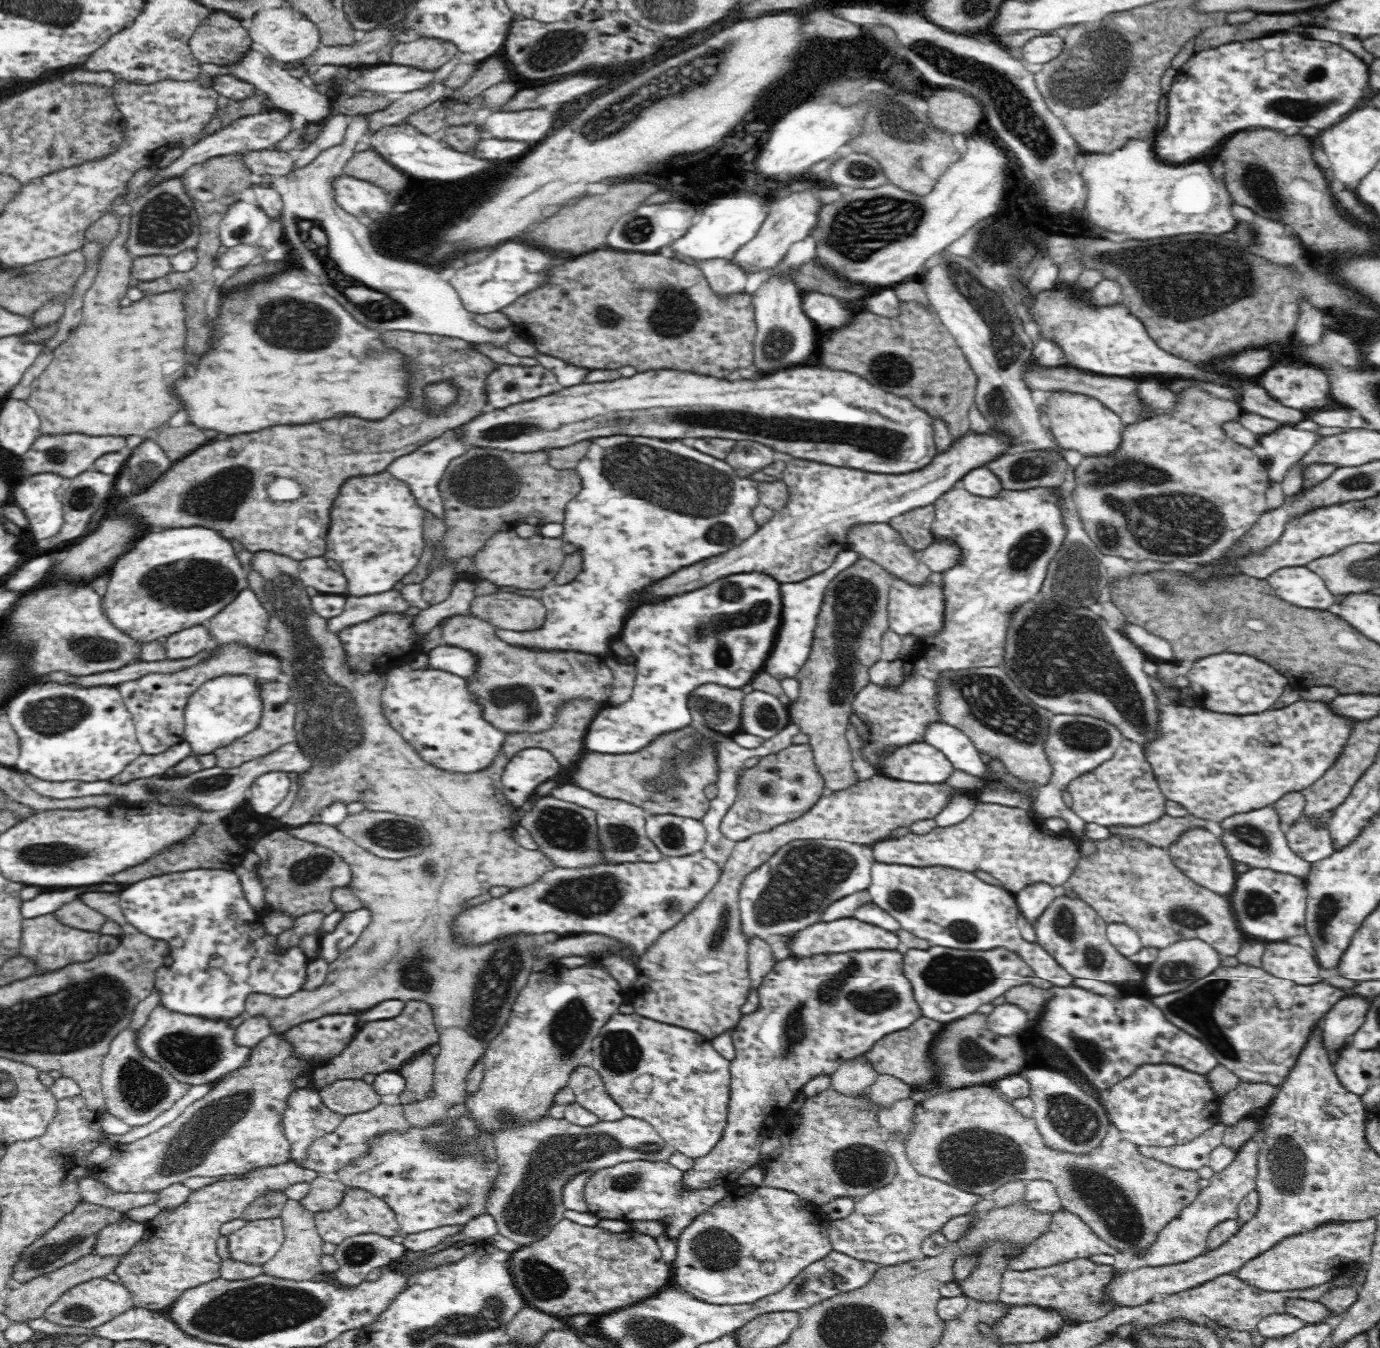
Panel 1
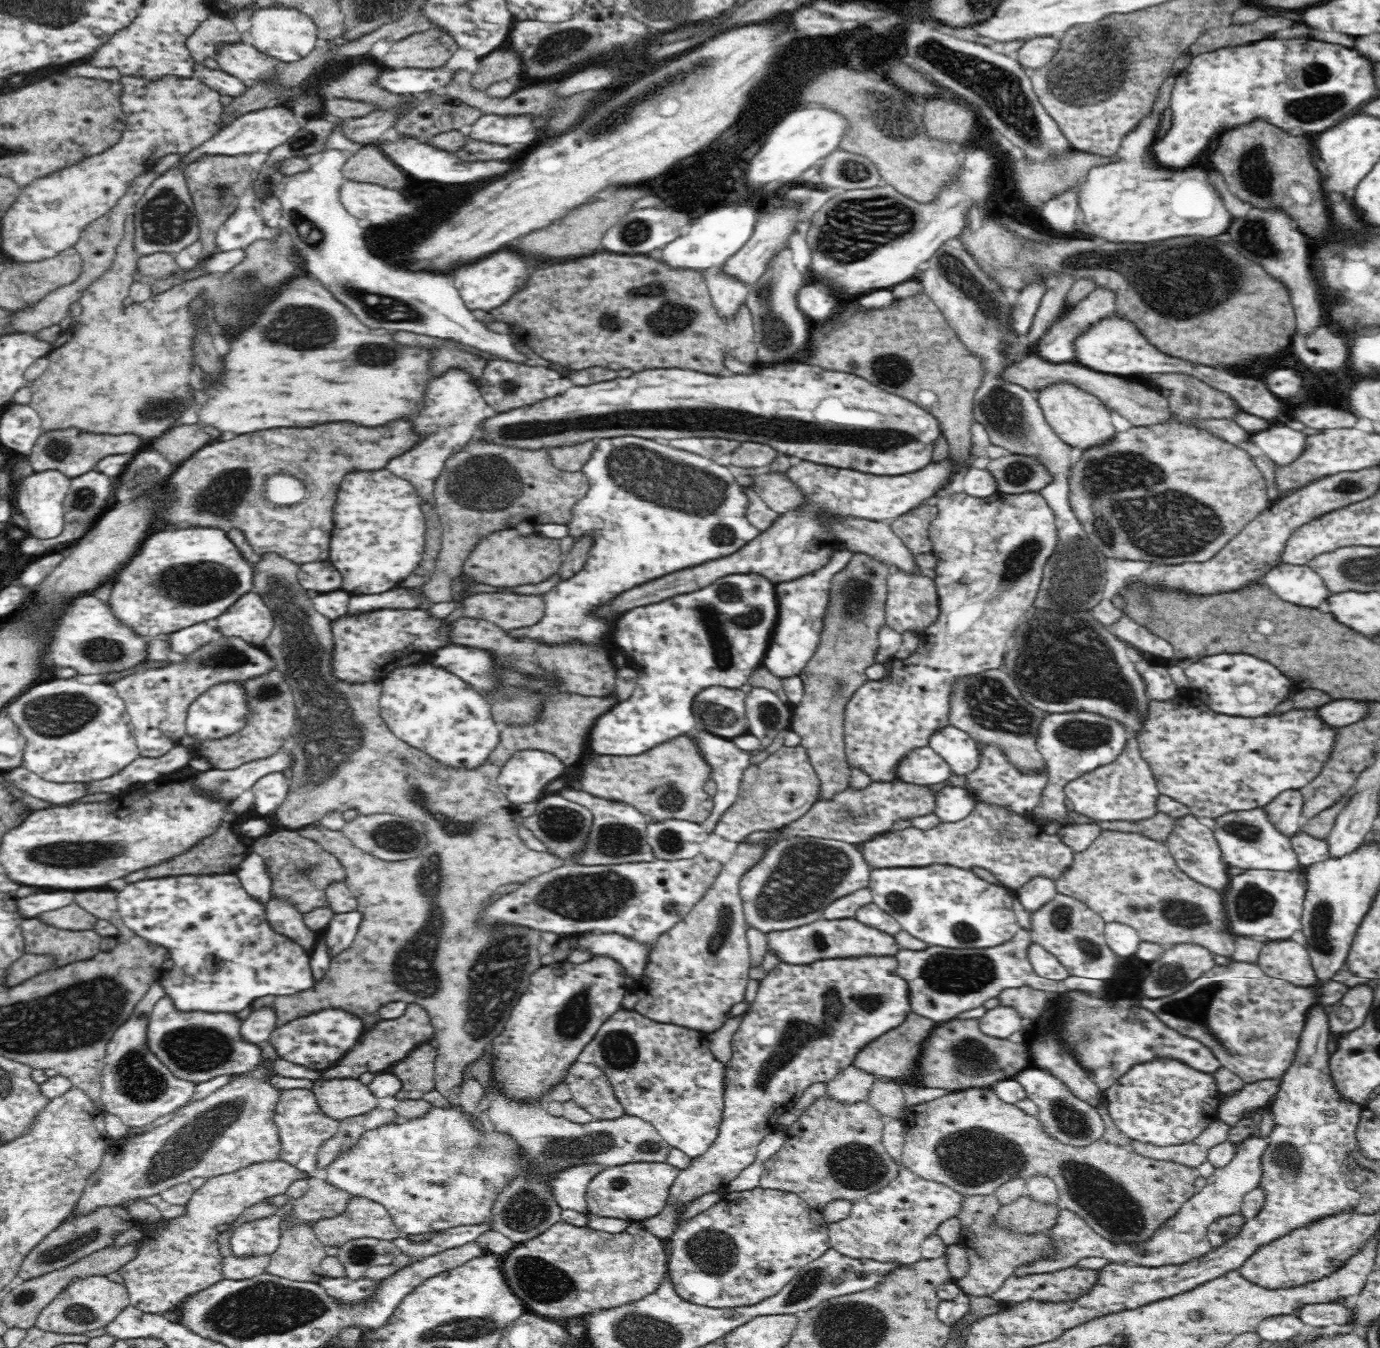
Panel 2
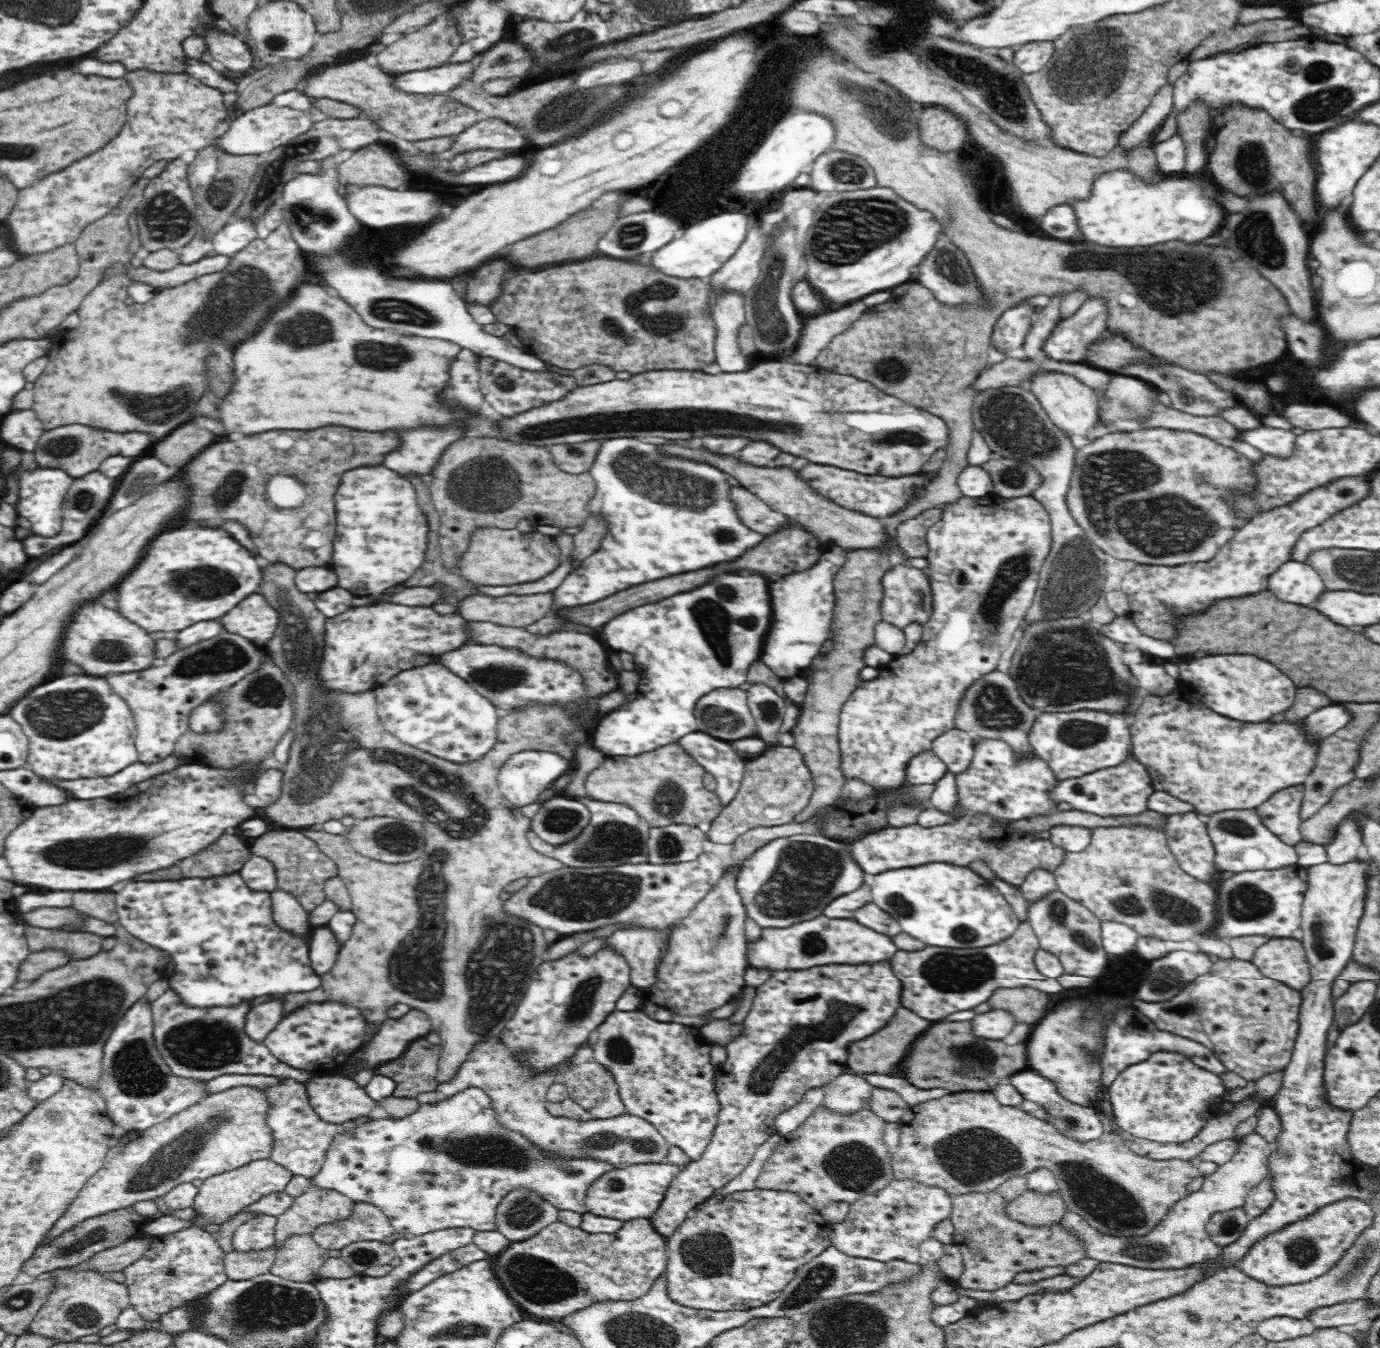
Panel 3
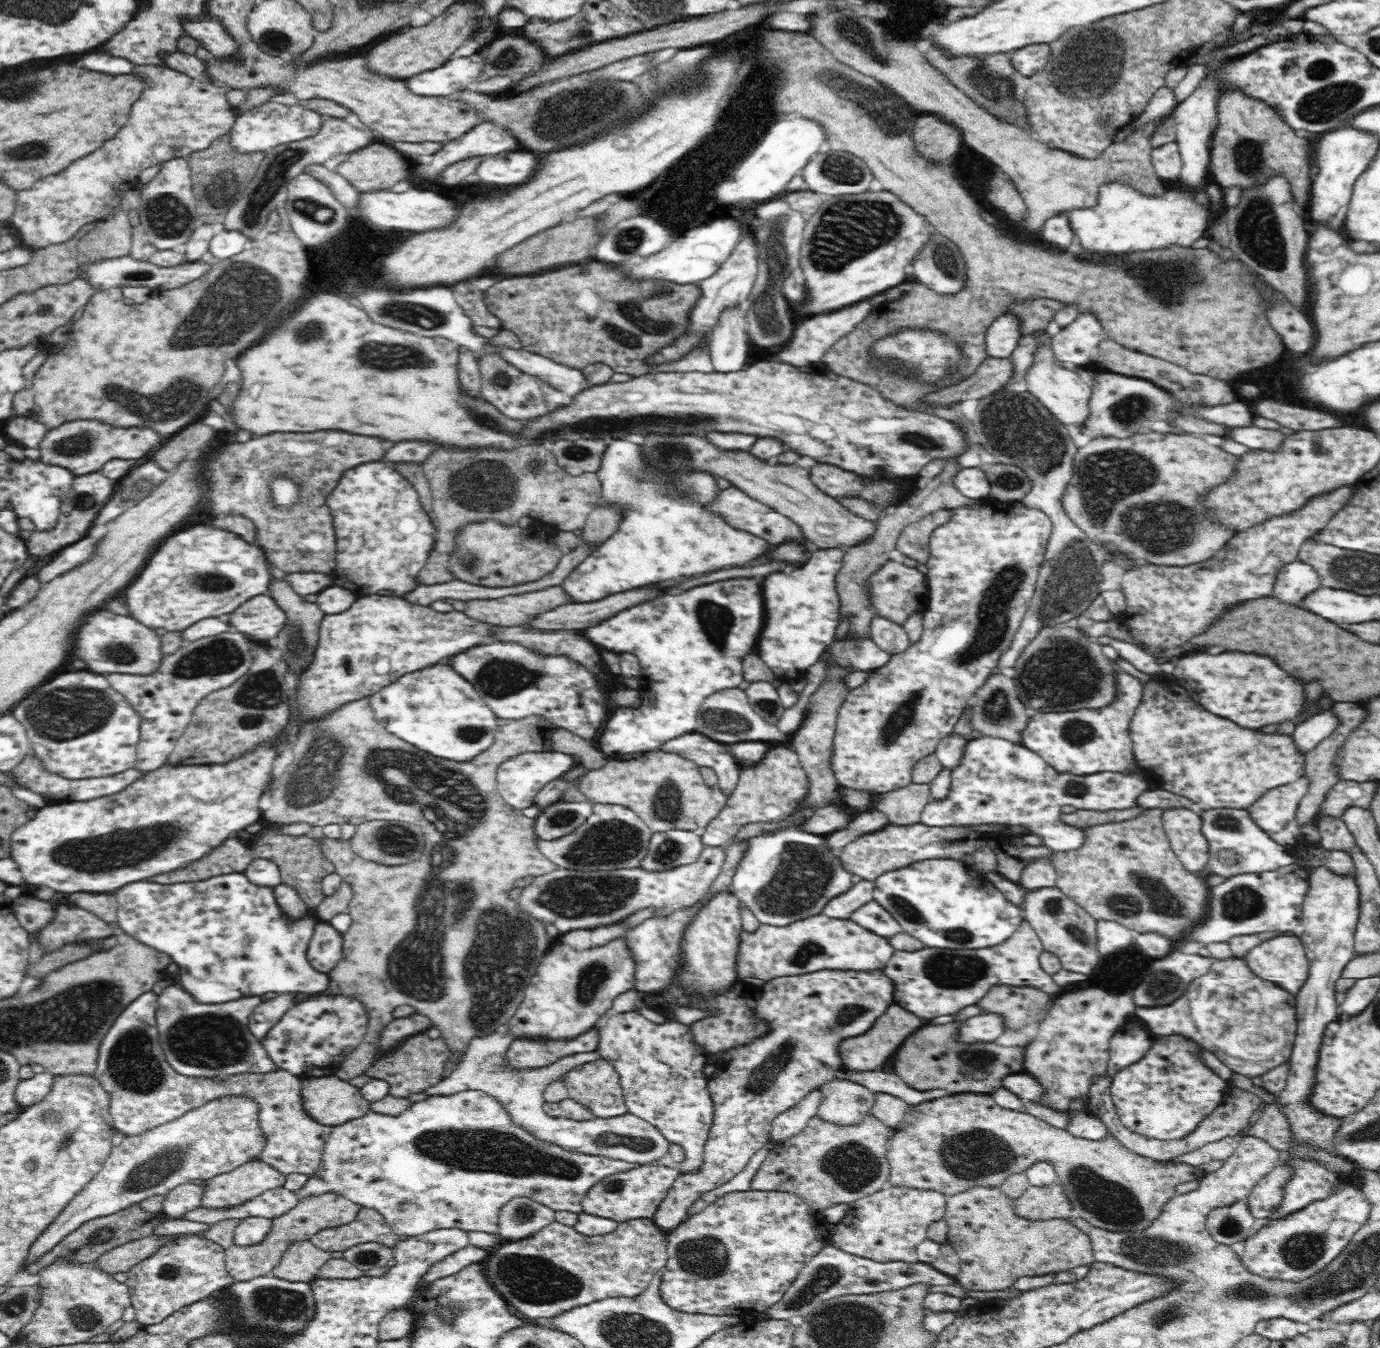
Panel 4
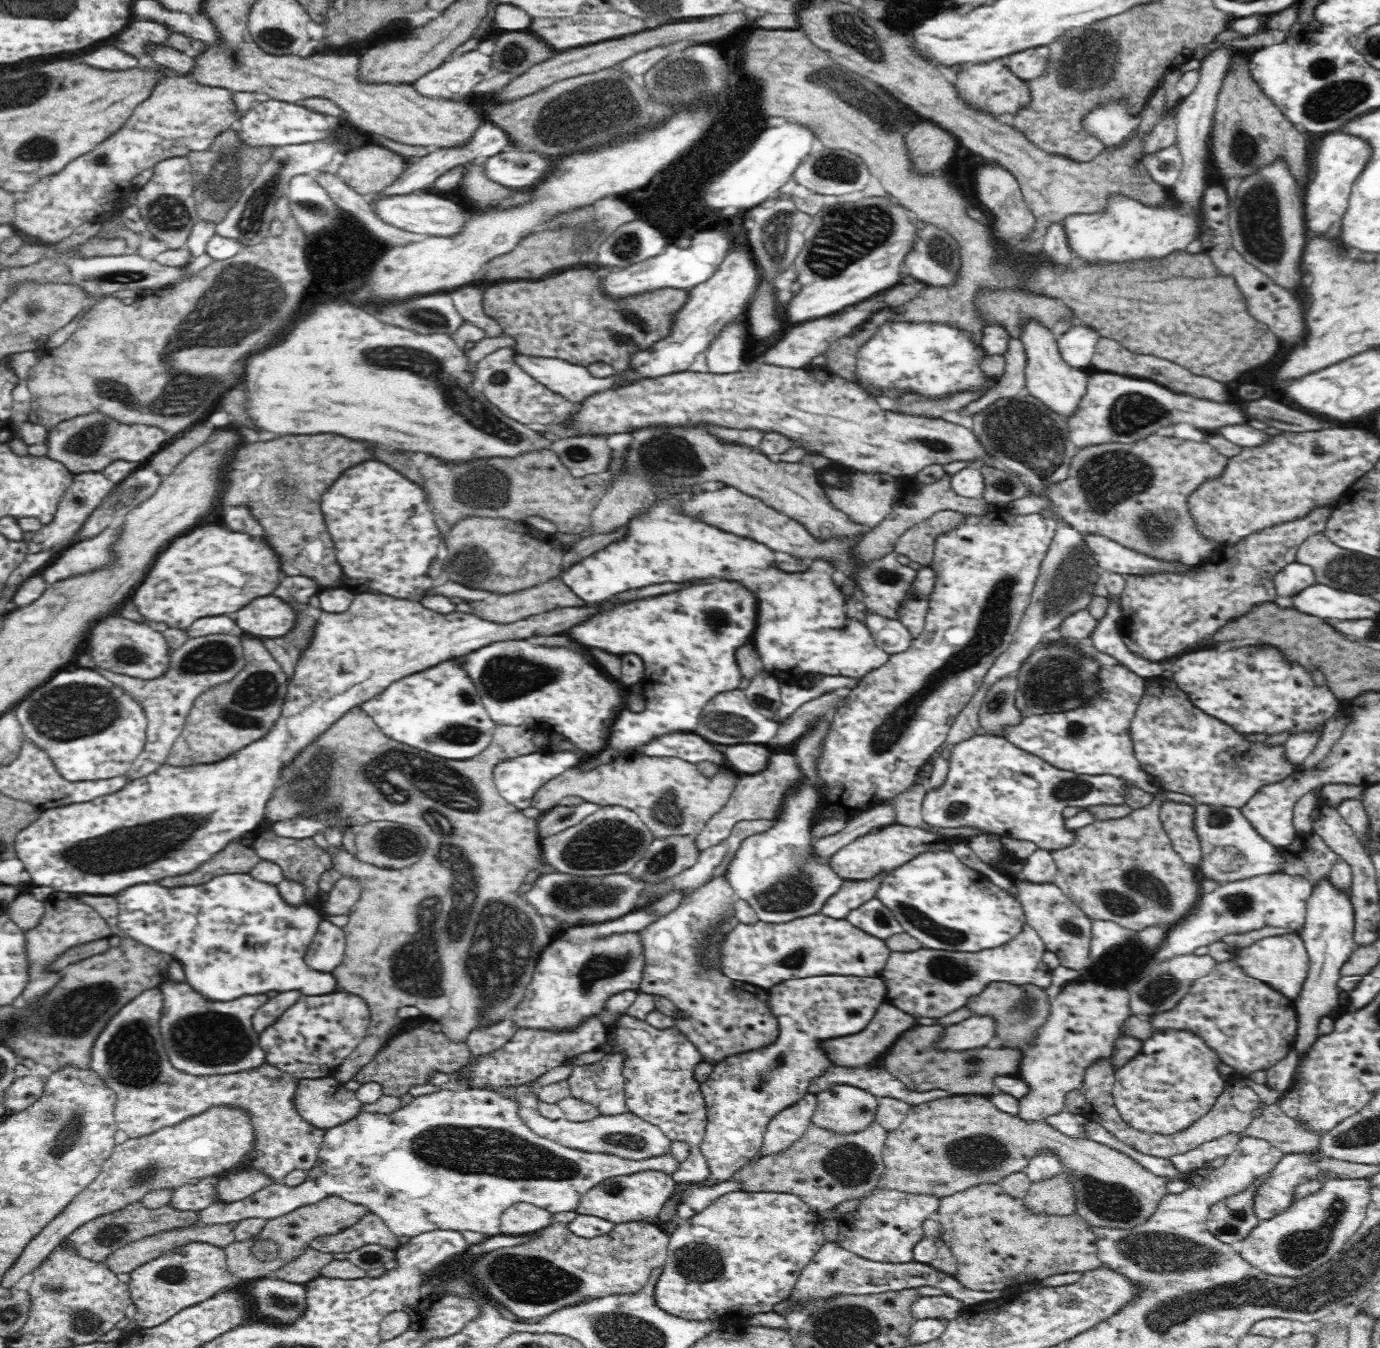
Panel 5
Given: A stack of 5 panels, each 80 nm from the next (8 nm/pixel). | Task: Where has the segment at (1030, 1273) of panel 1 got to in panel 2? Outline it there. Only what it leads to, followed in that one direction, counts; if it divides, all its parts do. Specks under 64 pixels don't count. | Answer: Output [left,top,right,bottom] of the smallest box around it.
[990,1264,1099,1303]

